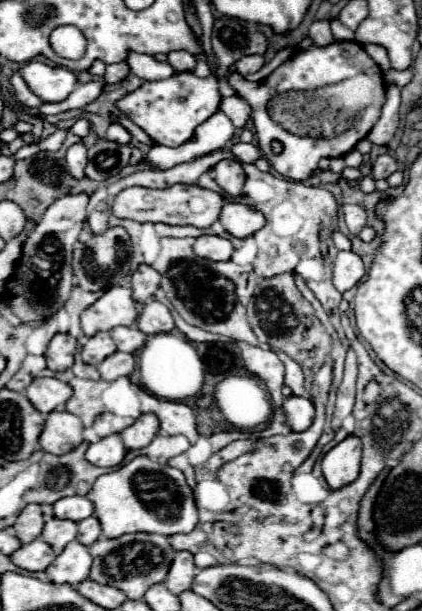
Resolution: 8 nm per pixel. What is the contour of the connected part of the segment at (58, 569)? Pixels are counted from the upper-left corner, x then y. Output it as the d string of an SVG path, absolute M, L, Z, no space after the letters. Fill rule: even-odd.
M71 541L61 555L47 567L47 579L51 583L67 583L67 585L79 585L89 577L93 557L89 553L89 547L81 545L79 541Z

